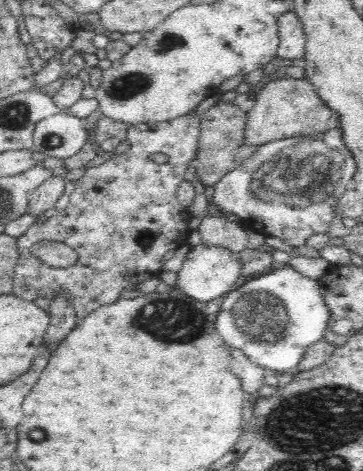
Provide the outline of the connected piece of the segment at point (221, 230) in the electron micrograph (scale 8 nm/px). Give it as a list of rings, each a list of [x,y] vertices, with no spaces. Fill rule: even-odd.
[[[208,215],[200,223],[194,239],[206,245],[222,245],[237,253],[246,248],[248,235],[241,224],[228,218]]]

